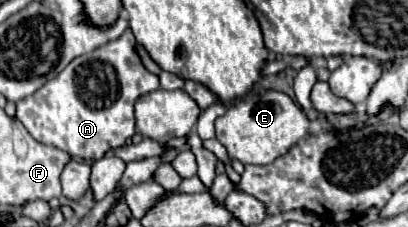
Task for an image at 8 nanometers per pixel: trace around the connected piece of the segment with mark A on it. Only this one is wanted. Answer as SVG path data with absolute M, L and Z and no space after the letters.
M126 29L120 39L74 59L60 77L16 103L18 121L36 141L58 147L82 161L98 161L110 149L126 145L136 133L136 99L160 89L158 77L142 65L134 43L132 31Z

